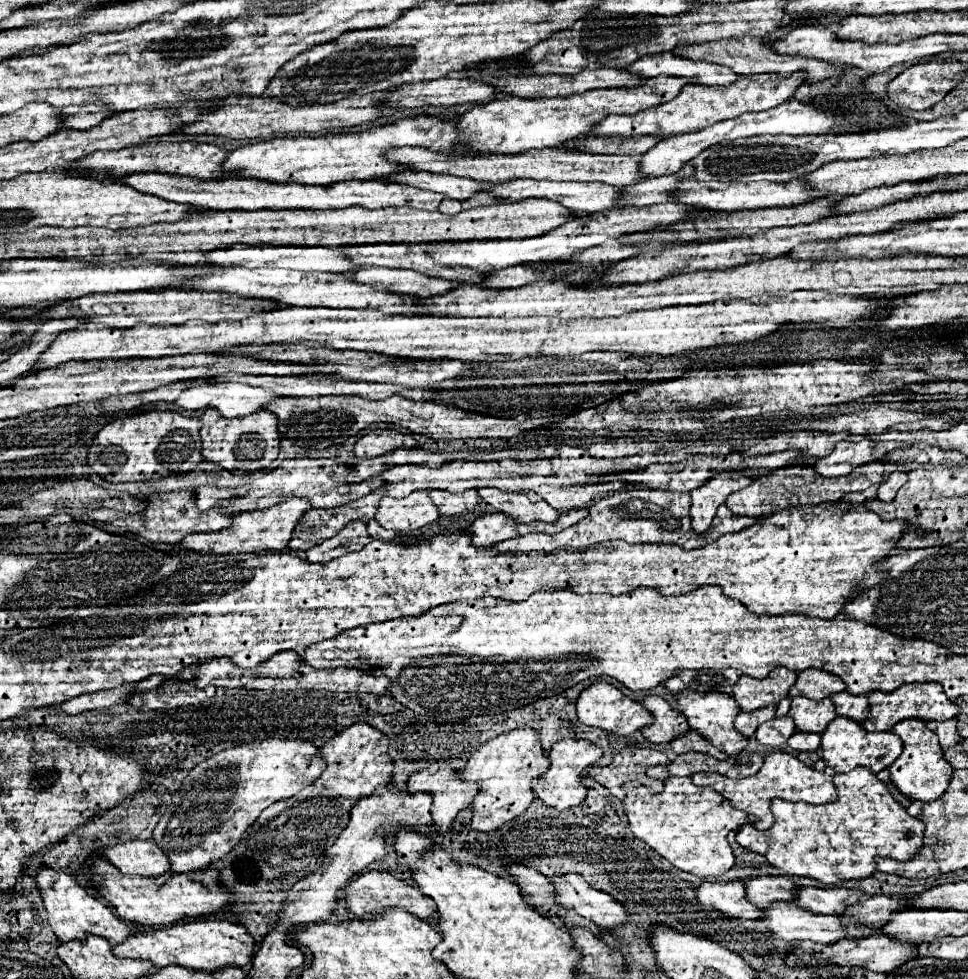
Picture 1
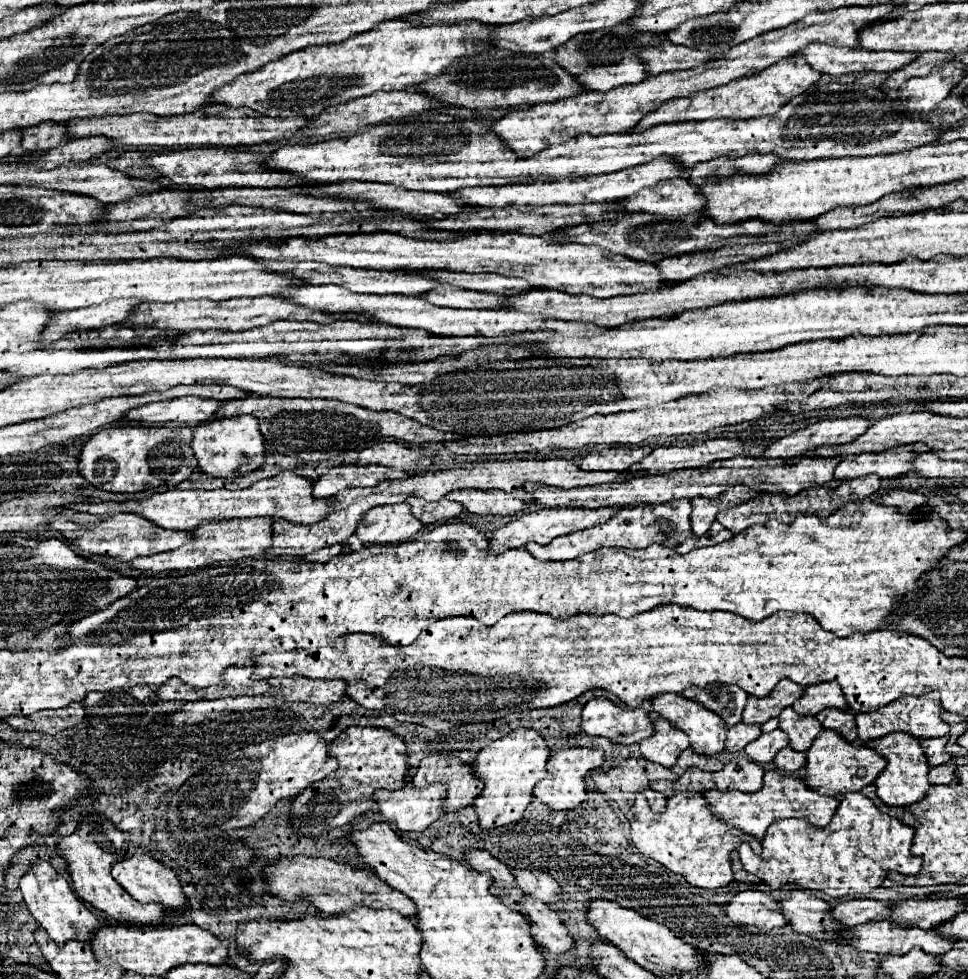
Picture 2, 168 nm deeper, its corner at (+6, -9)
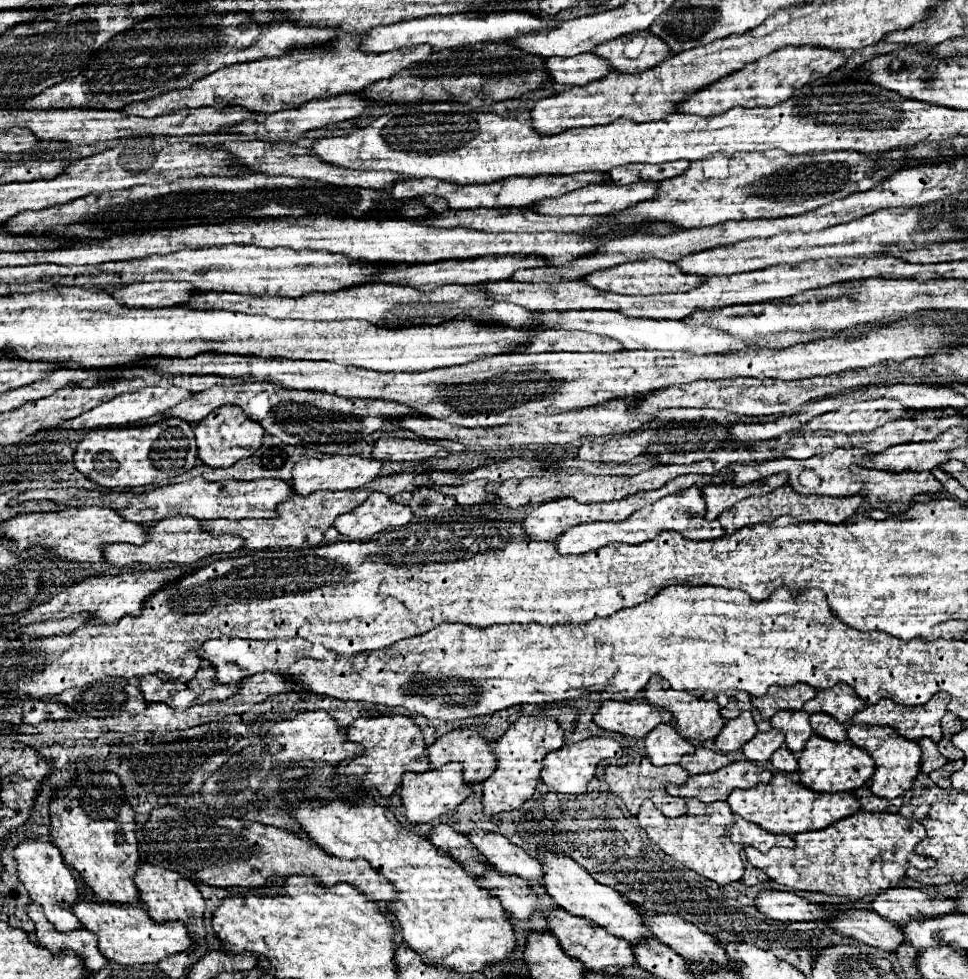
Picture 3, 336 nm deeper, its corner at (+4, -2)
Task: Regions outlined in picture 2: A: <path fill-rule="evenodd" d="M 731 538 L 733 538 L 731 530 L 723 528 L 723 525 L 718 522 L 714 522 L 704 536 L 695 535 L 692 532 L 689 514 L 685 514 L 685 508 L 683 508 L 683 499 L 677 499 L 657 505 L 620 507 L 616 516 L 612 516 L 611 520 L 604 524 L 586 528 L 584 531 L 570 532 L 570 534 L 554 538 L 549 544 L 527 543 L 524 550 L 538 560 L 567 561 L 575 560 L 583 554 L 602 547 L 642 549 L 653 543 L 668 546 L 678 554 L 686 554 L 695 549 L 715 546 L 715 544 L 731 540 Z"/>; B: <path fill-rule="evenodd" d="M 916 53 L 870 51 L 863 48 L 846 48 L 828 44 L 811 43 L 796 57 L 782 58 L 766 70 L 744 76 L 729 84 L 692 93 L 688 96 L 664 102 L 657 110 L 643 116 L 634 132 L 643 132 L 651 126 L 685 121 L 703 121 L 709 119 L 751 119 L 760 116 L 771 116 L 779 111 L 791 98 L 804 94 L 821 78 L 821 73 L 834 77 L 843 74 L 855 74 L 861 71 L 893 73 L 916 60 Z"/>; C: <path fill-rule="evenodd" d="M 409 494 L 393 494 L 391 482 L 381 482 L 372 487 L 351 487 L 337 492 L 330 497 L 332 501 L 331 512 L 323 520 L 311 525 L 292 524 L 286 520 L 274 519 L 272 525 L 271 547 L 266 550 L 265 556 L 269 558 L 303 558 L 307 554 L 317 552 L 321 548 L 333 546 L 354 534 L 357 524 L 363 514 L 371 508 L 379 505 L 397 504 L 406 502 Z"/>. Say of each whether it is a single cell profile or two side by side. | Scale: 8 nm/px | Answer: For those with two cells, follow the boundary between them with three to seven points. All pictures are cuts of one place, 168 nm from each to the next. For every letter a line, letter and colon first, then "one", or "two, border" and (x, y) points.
A: one
B: two, border (798, 56), (802, 56), (820, 73)
C: one

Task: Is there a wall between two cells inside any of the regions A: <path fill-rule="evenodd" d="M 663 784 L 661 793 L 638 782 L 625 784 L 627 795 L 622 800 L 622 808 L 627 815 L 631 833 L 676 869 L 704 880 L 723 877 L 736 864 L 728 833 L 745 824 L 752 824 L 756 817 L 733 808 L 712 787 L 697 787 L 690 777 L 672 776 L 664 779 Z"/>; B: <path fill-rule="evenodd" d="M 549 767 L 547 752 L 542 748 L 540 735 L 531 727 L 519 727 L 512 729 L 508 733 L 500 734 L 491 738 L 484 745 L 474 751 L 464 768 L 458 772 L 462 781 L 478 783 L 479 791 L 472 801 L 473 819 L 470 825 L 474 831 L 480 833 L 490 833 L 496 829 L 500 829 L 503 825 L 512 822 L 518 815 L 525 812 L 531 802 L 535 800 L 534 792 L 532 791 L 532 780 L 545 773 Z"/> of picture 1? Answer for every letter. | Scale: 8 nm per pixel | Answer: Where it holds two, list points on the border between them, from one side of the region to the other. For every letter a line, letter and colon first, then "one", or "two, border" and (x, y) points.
A: one
B: one

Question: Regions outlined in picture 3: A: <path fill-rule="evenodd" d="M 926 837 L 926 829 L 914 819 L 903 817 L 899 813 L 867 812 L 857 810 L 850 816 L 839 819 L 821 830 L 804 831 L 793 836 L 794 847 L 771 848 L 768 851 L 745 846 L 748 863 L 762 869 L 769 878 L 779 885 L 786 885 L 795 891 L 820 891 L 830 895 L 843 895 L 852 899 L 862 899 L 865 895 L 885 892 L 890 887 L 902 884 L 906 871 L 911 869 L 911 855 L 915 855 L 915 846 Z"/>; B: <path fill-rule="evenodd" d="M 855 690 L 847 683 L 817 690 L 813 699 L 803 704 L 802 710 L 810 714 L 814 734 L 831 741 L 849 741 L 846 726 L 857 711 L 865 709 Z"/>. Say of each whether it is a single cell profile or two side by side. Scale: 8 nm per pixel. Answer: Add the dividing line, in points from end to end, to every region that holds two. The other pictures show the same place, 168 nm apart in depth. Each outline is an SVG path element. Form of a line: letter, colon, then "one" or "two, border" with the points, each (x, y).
A: one
B: two, border (810, 714), (820, 711), (829, 712), (846, 725)

